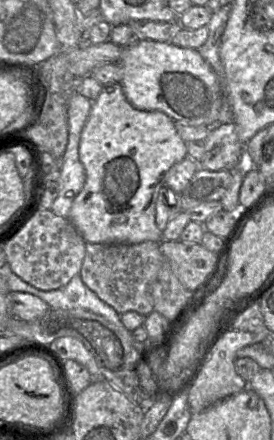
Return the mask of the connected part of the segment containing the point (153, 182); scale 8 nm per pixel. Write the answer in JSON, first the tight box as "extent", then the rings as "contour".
{"extent":[69,83,188,244],"contour":[[[120,83],[103,86],[97,99],[92,101],[92,107],[88,119],[82,129],[79,142],[79,160],[85,169],[85,183],[80,193],[75,197],[70,209],[69,220],[80,233],[86,243],[102,244],[138,244],[144,241],[161,243],[162,231],[156,225],[156,201],[159,190],[164,186],[164,177],[167,171],[176,163],[188,156],[185,141],[177,132],[175,121],[161,111],[142,111],[133,107],[126,99]]]}

